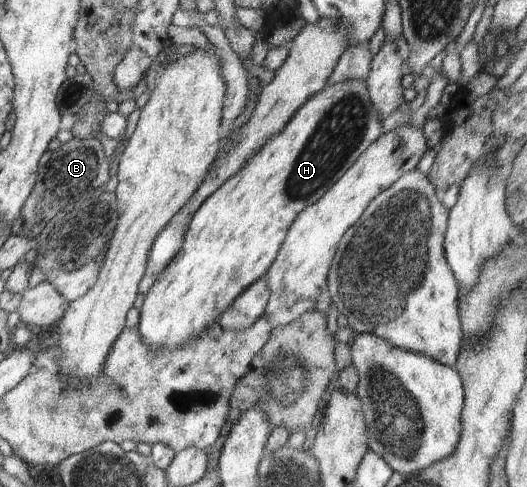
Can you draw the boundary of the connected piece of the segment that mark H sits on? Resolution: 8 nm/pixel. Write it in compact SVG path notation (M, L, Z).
M354 79L345 80L339 83L327 83L327 85L317 92L312 98L309 98L296 112L295 115L288 121L288 124L283 128L282 132L277 132L272 135L270 139L264 142L263 146L258 148L256 152L240 167L240 170L236 172L234 176L231 176L220 185L220 188L216 189L201 205L198 211L194 213L192 220L190 221L188 230L186 231L182 248L180 252L177 252L177 256L173 256L170 264L161 272L160 277L156 279L156 282L152 285L152 288L145 294L144 302L140 307L140 319L137 326L141 339L152 349L161 351L162 349L180 348L187 343L188 339L192 337L204 336L206 332L206 326L217 322L219 316L231 307L231 304L236 300L236 297L244 290L247 289L250 284L255 283L260 279L262 275L266 274L270 265L277 257L278 251L286 238L288 229L292 226L296 217L311 204L314 204L317 200L320 200L329 188L332 188L333 184L336 184L340 177L344 176L344 173L358 160L358 157L380 136L383 135L383 125L381 122L381 116L374 108L371 101L367 82Z

